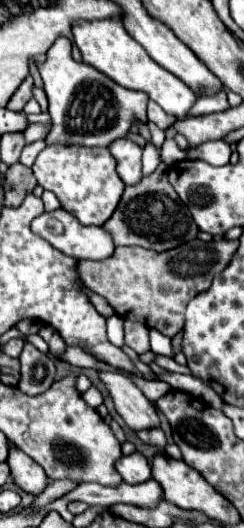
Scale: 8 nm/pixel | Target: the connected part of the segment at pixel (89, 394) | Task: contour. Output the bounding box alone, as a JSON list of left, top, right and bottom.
[82,385,104,409]

